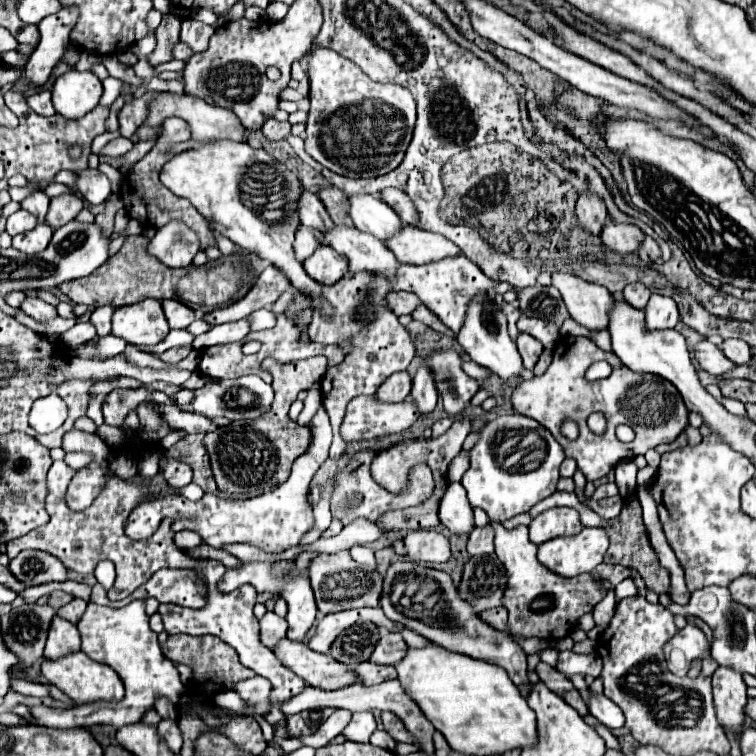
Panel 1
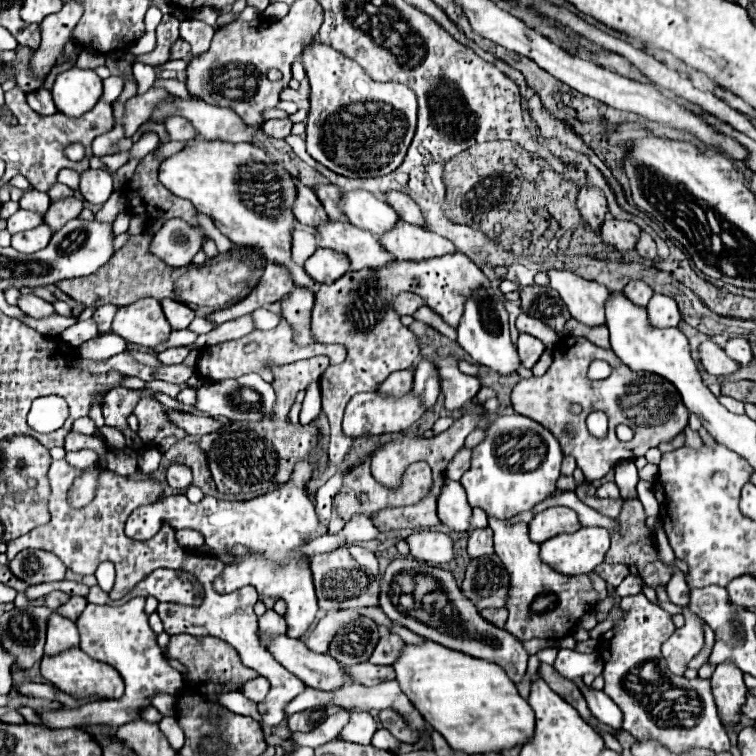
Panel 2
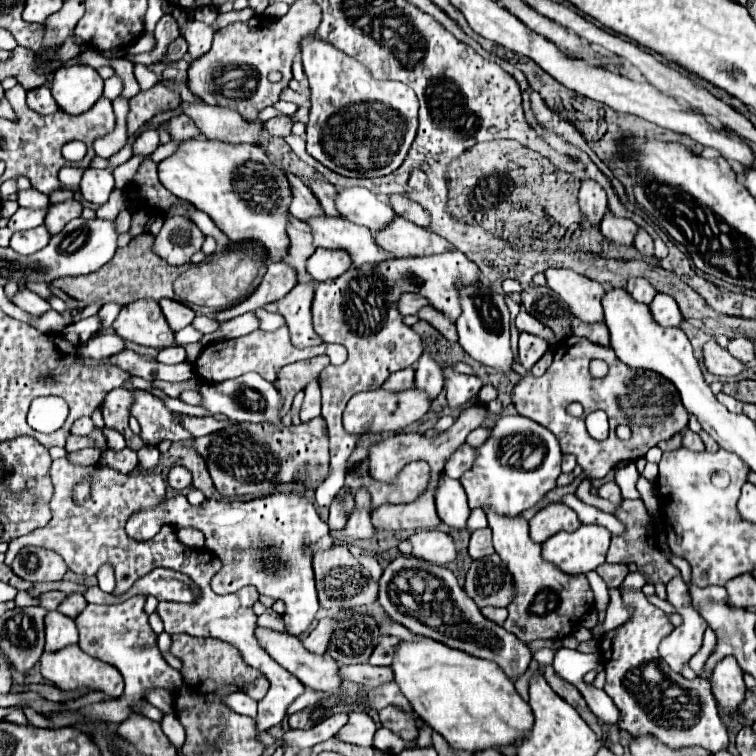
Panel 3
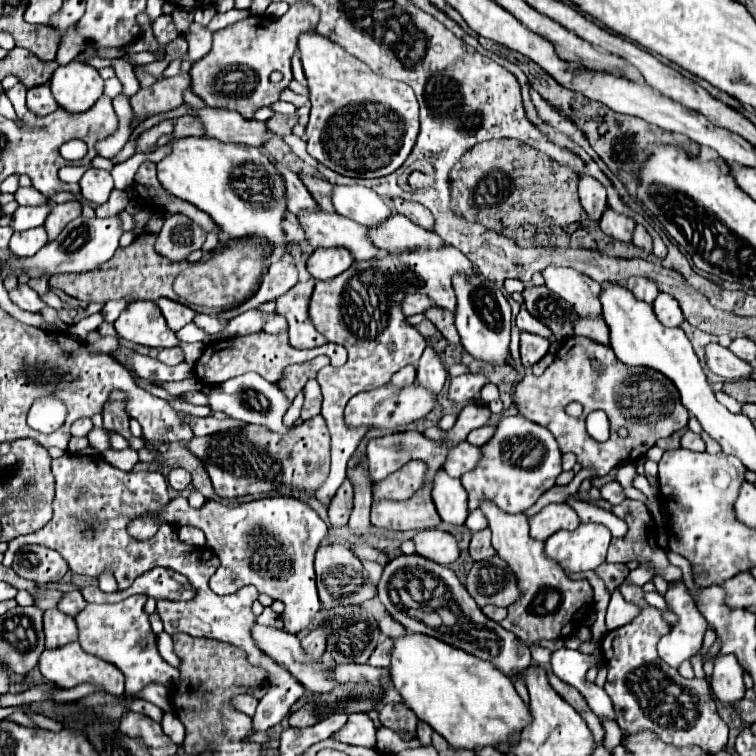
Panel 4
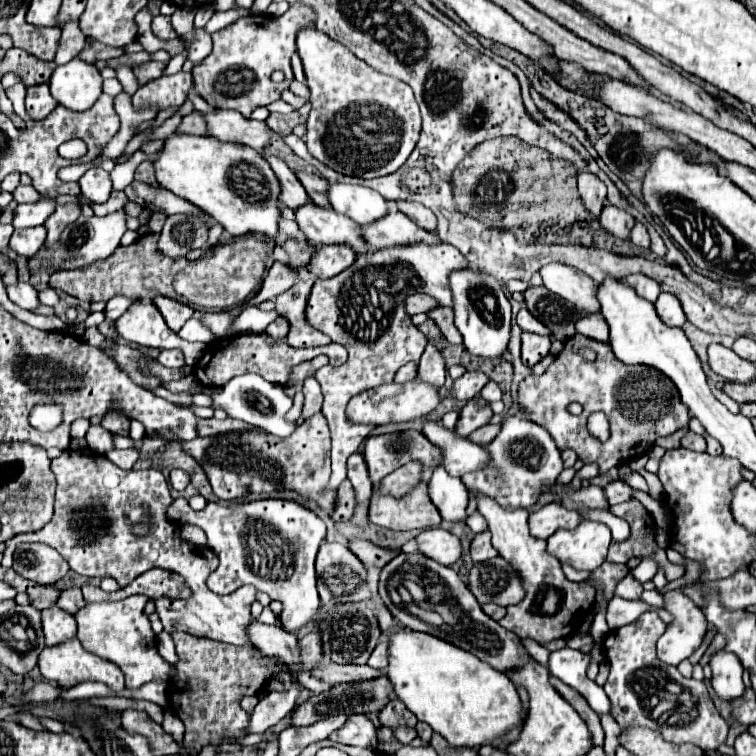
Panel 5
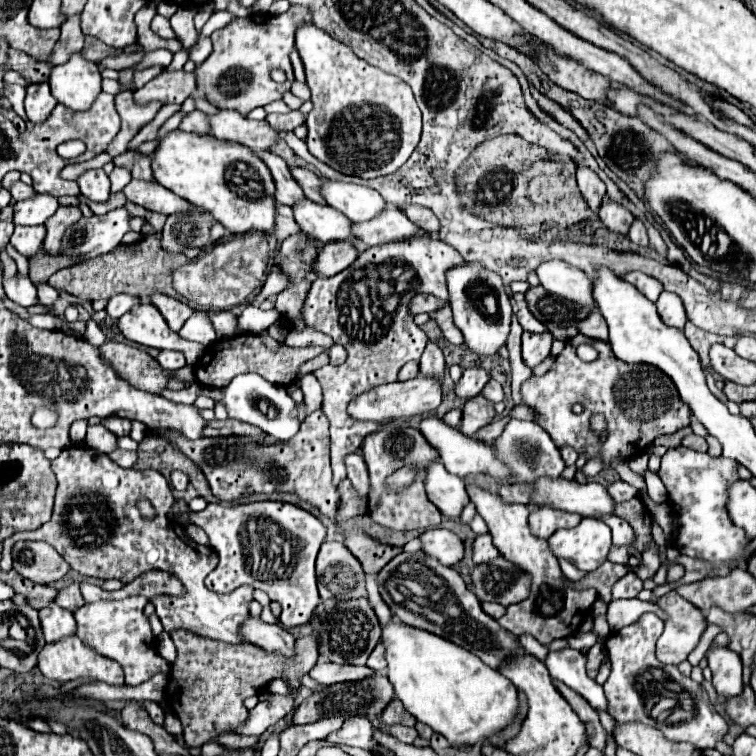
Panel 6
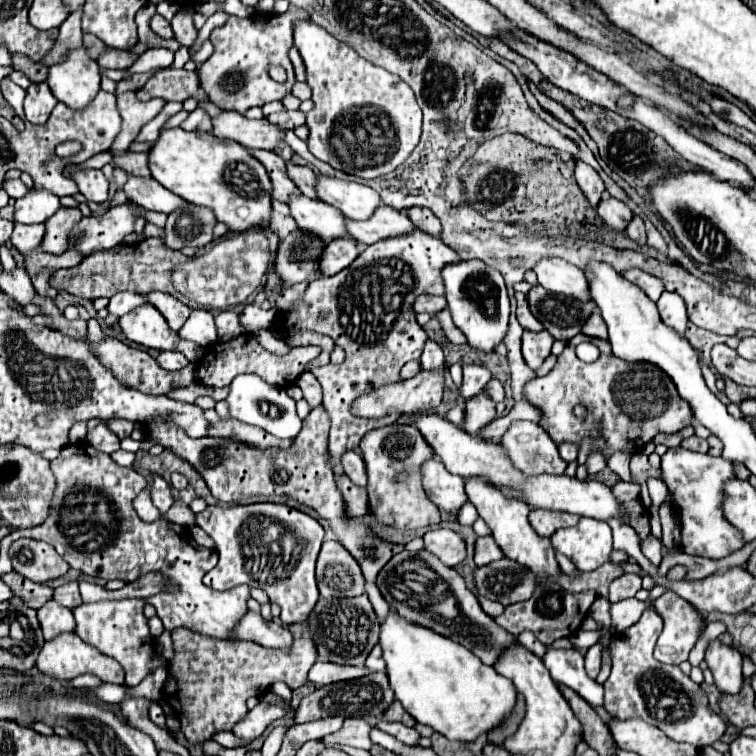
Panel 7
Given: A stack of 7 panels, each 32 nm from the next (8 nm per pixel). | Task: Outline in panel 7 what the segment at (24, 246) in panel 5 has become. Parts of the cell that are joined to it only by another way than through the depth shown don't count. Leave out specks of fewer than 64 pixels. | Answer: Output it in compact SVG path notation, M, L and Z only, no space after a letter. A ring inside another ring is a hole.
M16 222L10 240L20 252L30 252L40 246L42 238L44 238L44 224L18 224Z

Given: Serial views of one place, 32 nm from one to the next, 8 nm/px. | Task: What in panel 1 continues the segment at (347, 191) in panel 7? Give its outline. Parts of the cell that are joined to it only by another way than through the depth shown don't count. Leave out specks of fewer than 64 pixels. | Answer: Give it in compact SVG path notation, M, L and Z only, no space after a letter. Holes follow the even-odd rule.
M348 194L348 214L356 228L370 232L372 236L386 240L402 226L398 214L372 194Z

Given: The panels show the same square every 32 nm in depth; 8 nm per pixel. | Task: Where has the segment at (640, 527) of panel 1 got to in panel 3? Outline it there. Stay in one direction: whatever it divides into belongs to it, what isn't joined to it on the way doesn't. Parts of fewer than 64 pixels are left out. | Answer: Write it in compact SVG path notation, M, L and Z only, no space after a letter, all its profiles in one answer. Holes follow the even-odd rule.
M624 500L618 510L616 510L616 518L624 522L626 526L626 532L622 536L612 536L612 544L610 544L610 550L608 550L608 556L606 556L606 562L614 564L630 564L634 562L640 570L644 570L648 574L648 582L654 584L656 580L662 580L662 582L670 582L674 576L680 574L680 570L676 566L672 566L666 556L662 556L660 548L656 546L656 528L652 526L650 522L650 516L646 512L646 506L642 500Z

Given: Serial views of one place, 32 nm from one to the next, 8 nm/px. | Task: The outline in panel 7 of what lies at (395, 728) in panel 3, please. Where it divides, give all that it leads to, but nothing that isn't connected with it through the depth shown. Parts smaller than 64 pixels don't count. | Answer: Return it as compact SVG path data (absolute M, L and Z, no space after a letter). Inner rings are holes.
M394 702L394 704L384 712L384 720L390 720L390 722L402 722L402 724L410 724L410 726L416 724L416 720L402 708L400 702Z

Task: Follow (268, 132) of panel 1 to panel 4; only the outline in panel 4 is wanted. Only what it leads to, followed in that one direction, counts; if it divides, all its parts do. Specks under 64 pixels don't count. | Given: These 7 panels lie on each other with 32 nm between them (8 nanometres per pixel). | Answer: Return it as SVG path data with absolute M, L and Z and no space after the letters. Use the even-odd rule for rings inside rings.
M274 114L272 118L266 120L266 126L270 128L270 132L278 134L278 136L288 136L292 134L292 128L298 124L298 114L290 114L290 116L284 116L284 114Z

